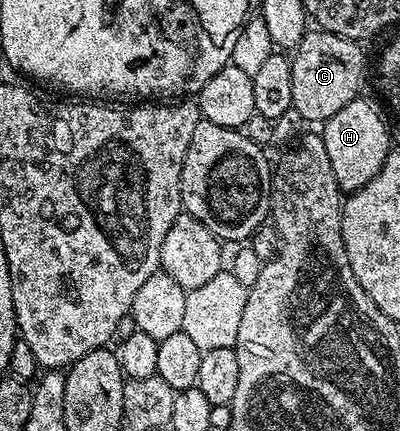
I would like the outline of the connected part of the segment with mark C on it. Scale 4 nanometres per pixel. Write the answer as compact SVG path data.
M321 29L313 30L305 30L302 39L291 54L290 79L293 80L291 103L292 107L300 113L303 122L320 125L336 115L342 107L346 107L346 104L352 102L356 96L359 96L366 67L366 57L362 51L363 46L359 42L334 35L333 32L326 32Z

